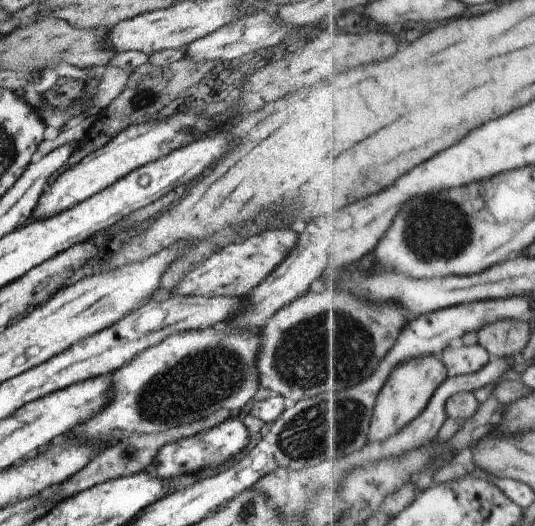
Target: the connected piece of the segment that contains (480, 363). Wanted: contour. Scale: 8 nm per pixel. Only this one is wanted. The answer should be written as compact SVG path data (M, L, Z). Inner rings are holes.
M481 344L466 345L458 349L450 347L443 355L442 361L448 367L448 375L459 377L479 373L490 362L489 347Z

